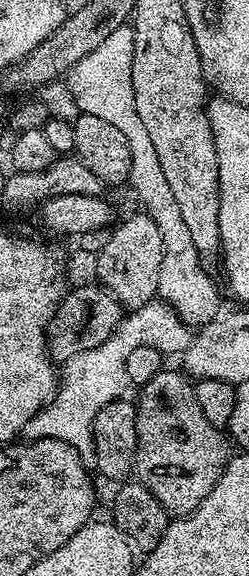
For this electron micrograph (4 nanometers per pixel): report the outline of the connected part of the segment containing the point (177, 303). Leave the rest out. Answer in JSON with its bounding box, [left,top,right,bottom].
[21,24,220,464]

